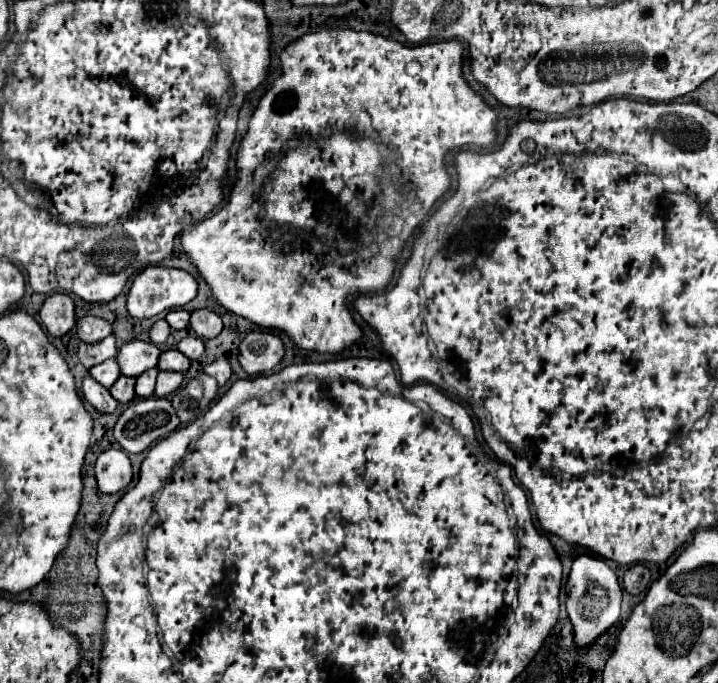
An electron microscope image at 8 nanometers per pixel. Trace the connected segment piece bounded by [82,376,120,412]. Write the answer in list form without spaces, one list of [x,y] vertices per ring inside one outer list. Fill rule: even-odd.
[[[86,376],[82,390],[84,390],[86,400],[88,400],[98,412],[114,412],[114,410],[120,406],[120,402],[112,398],[110,390],[108,390],[106,386],[98,384],[96,380],[92,380],[92,376]]]

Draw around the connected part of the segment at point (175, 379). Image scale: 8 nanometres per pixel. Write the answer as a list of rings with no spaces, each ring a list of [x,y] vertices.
[[[160,370],[158,372],[158,382],[156,382],[156,396],[168,396],[174,390],[180,388],[184,380],[182,372],[170,372],[170,370]]]

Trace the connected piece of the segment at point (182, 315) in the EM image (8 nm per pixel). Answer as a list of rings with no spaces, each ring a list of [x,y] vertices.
[[[172,310],[172,312],[166,314],[166,320],[168,320],[168,324],[170,324],[174,330],[184,330],[184,328],[188,328],[190,312],[186,312],[186,310]]]

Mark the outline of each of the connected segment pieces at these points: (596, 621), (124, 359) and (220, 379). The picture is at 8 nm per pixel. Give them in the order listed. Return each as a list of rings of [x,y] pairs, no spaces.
[[[582,554],[574,560],[566,586],[570,586],[570,592],[566,598],[566,610],[574,628],[576,650],[588,650],[590,644],[594,644],[610,626],[614,626],[620,620],[622,590],[620,590],[618,578],[608,568],[606,562],[598,560],[596,556]]]
[[[132,340],[118,350],[118,364],[122,374],[140,376],[142,372],[156,368],[162,350],[152,342]]]
[[[218,358],[218,360],[214,360],[212,364],[208,364],[206,368],[204,368],[204,372],[208,372],[212,378],[216,378],[216,382],[220,384],[220,386],[224,386],[228,380],[230,380],[230,364],[228,364],[228,360],[226,358]]]

